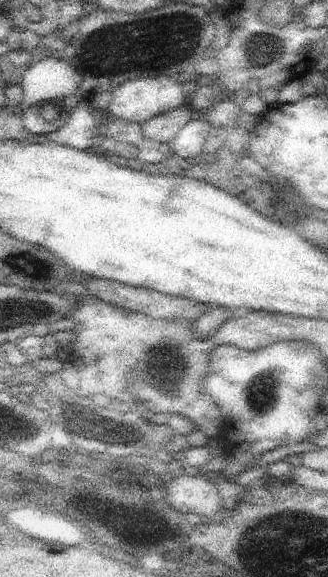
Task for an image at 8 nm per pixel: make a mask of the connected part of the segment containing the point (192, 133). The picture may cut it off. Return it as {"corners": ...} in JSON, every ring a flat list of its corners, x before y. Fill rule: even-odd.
{"corners":[[190,120,171,141,173,153,187,160,195,160,202,155,209,129,208,121]]}

